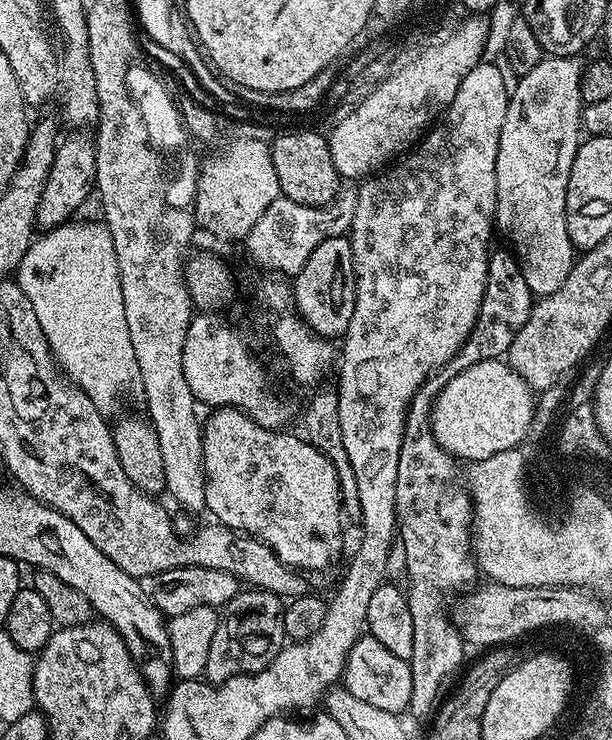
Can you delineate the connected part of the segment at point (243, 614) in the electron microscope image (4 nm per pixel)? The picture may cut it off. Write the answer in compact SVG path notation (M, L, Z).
M244 590L235 596L226 615L221 619L218 630L214 632L214 642L210 642L210 654L206 658L204 676L209 684L221 684L235 676L245 676L251 672L262 670L270 662L274 662L276 655L284 648L286 637L284 634L284 610L286 604L281 597L263 590Z

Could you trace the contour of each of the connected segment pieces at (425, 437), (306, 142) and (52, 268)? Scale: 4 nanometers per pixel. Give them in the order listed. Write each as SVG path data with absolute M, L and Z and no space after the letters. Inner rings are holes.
M493 251L488 258L488 285L482 298L482 310L476 319L474 330L466 338L466 342L452 356L444 367L422 382L414 398L408 403L408 417L404 423L404 441L398 456L398 482L396 483L396 522L398 525L399 543L404 543L404 564L408 567L408 580L412 589L407 589L407 602L410 616L414 624L414 648L411 658L412 690L408 708L420 720L431 721L440 710L446 697L453 691L464 664L466 645L452 618L449 609L444 609L448 600L448 592L455 588L468 590L477 583L478 565L474 555L474 509L472 497L465 485L456 477L458 461L444 449L432 433L432 407L438 394L462 370L474 366L483 360L498 360L507 357L514 338L518 338L518 330L526 326L526 318L530 318L530 310L534 297L530 286L526 286L526 278L522 278L520 263L511 251Z
M284 132L276 141L271 141L274 172L278 174L278 186L282 196L306 206L329 204L342 187L342 177L330 158L327 135L320 132Z
M69 222L59 224L57 228L45 231L44 236L37 235L32 241L32 245L26 250L26 254L22 258L18 269L18 283L22 291L26 294L26 298L30 298L30 302L34 306L34 314L38 314L38 326L42 326L42 334L46 334L48 345L52 351L52 355L56 357L56 363L60 365L60 371L64 375L70 377L72 381L84 391L90 398L90 402L94 402L94 406L99 412L111 414L120 404L120 399L131 390L137 387L140 370L136 355L134 354L134 345L130 342L130 326L126 324L126 306L122 300L122 282L118 274L118 258L114 254L114 242L110 238L108 229L103 223L96 224L76 224L77 222Z

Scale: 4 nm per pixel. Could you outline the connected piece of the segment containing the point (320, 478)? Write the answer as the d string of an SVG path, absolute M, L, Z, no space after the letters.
M217 408L211 415L202 424L207 511L212 511L224 527L247 532L270 545L276 557L291 568L313 574L330 567L344 548L344 532L340 529L340 476L332 465L333 457L323 456L299 435L284 432L288 430L258 426L239 408Z

